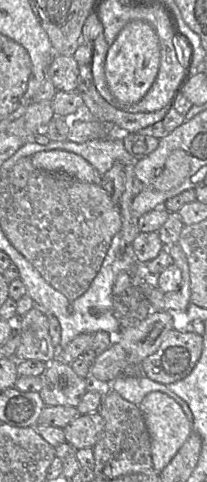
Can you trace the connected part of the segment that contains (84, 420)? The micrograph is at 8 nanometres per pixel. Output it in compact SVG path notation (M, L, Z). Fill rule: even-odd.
M100 412L80 414L64 428L66 442L76 450L93 446L101 439L105 420Z

